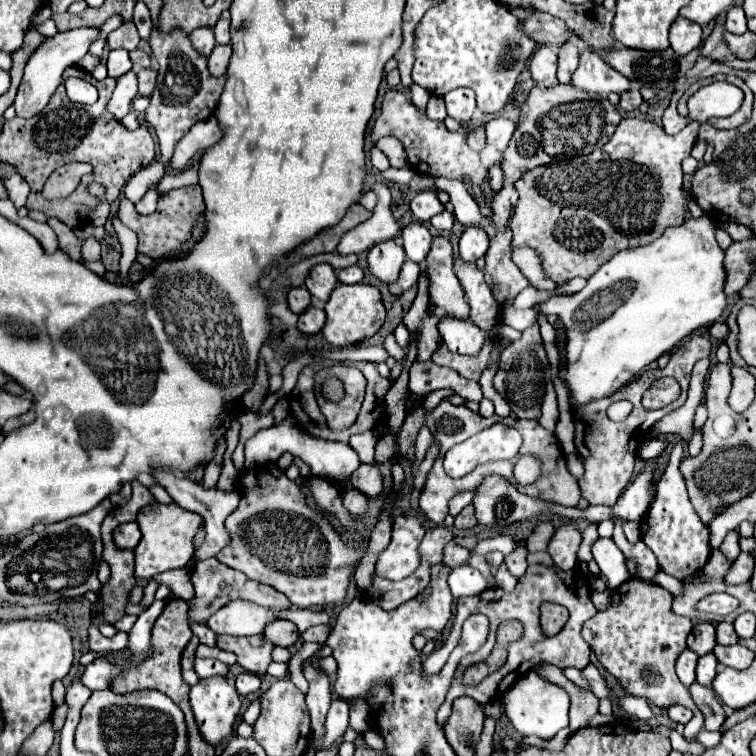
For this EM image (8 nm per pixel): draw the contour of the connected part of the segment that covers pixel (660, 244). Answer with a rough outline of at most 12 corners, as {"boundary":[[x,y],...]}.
{"boundary":[[709,218],[605,262],[565,326],[577,404],[611,396],[729,300]]}

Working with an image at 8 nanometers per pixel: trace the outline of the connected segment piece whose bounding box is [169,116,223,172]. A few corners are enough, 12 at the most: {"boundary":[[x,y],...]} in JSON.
{"boundary":[[215,116],[197,124],[177,142],[169,166],[177,172],[199,150],[221,136]]}

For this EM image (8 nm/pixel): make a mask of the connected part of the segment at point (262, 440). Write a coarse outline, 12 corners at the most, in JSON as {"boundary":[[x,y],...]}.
{"boundary":[[293,416],[259,430],[245,468],[291,452],[333,482],[359,466],[347,442],[309,436]]}

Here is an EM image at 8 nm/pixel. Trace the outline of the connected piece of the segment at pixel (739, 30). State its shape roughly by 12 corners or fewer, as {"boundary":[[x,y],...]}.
{"boundary":[[741,6],[727,12],[725,28],[733,34],[747,32]]}

